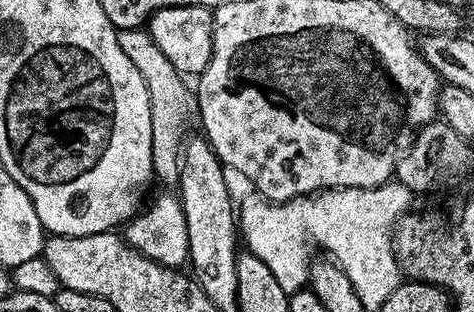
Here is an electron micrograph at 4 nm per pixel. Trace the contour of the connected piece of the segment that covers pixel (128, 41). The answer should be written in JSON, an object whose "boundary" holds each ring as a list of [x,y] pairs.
{"boundary":[[[123,30],[119,32],[119,45],[121,50],[125,50],[125,55],[129,58],[129,62],[133,62],[133,66],[137,66],[137,70],[141,70],[141,78],[145,78],[145,86],[149,90],[149,106],[151,107],[151,117],[153,118],[153,166],[155,167],[155,176],[158,179],[163,179],[165,183],[171,186],[178,185],[179,182],[179,153],[185,143],[185,135],[183,136],[183,127],[190,122],[191,116],[193,120],[193,113],[196,111],[197,104],[193,99],[193,92],[187,89],[184,73],[178,72],[173,66],[173,62],[169,62],[169,58],[165,58],[165,54],[161,54],[161,50],[157,46],[157,42],[153,42],[150,31],[147,30]]]}

